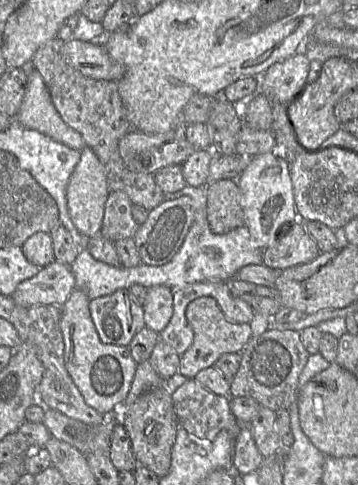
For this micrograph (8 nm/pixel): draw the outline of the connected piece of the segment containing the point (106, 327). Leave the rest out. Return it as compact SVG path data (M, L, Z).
M128 289L90 300L89 310L100 340L105 344L129 346L135 334L145 326L144 311Z

